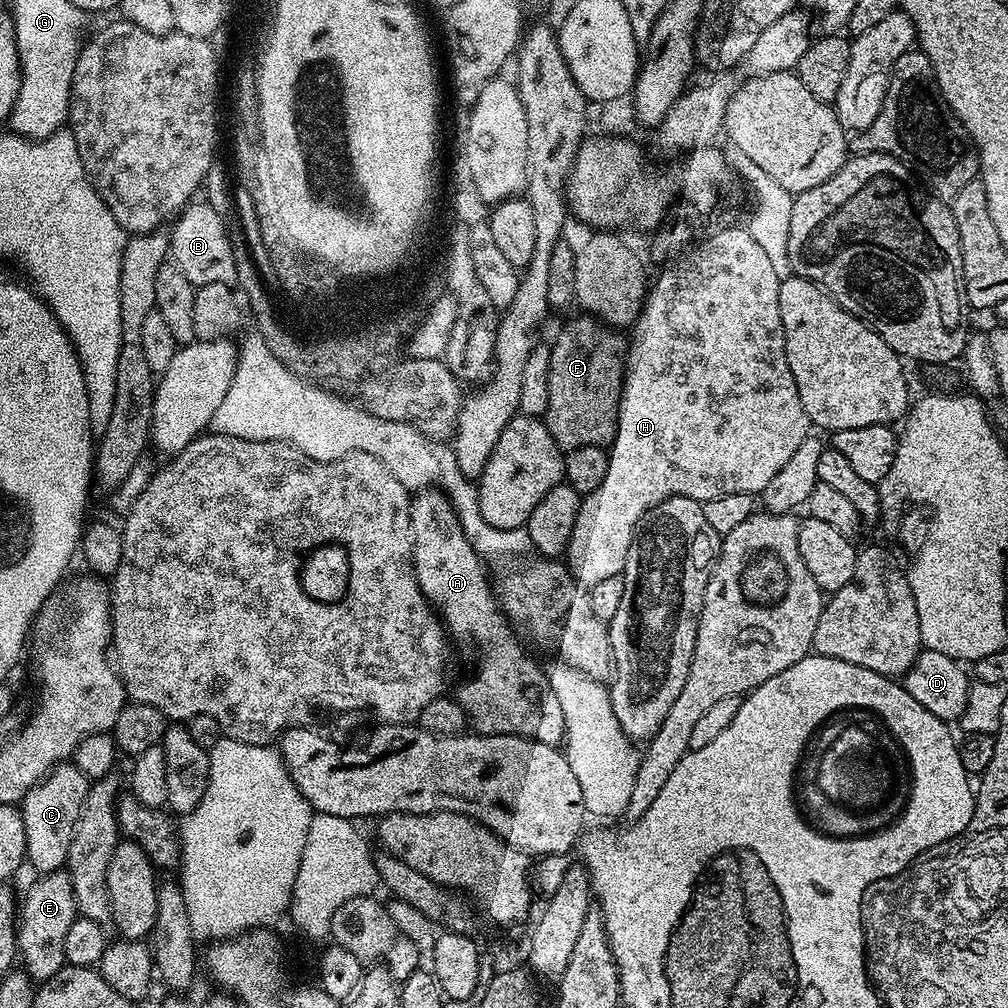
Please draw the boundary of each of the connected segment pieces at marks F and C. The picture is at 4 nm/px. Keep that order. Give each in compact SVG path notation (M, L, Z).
M581 315L581 320L572 320L560 333L556 336L556 341L551 341L550 347L552 353L550 354L550 406L546 413L546 423L550 434L560 445L561 449L571 450L574 448L581 448L582 446L594 446L599 444L601 446L611 445L612 439L616 436L616 427L618 426L618 410L620 409L620 395L624 389L624 366L626 357L628 355L628 340L625 339L617 329L609 328L607 324L587 315Z
M65 762L56 765L20 801L18 807L22 814L22 826L26 826L26 860L37 868L37 873L59 872L67 865L74 824L78 822L78 810L82 810L82 802L86 802L89 783L82 770L78 770L71 762Z

